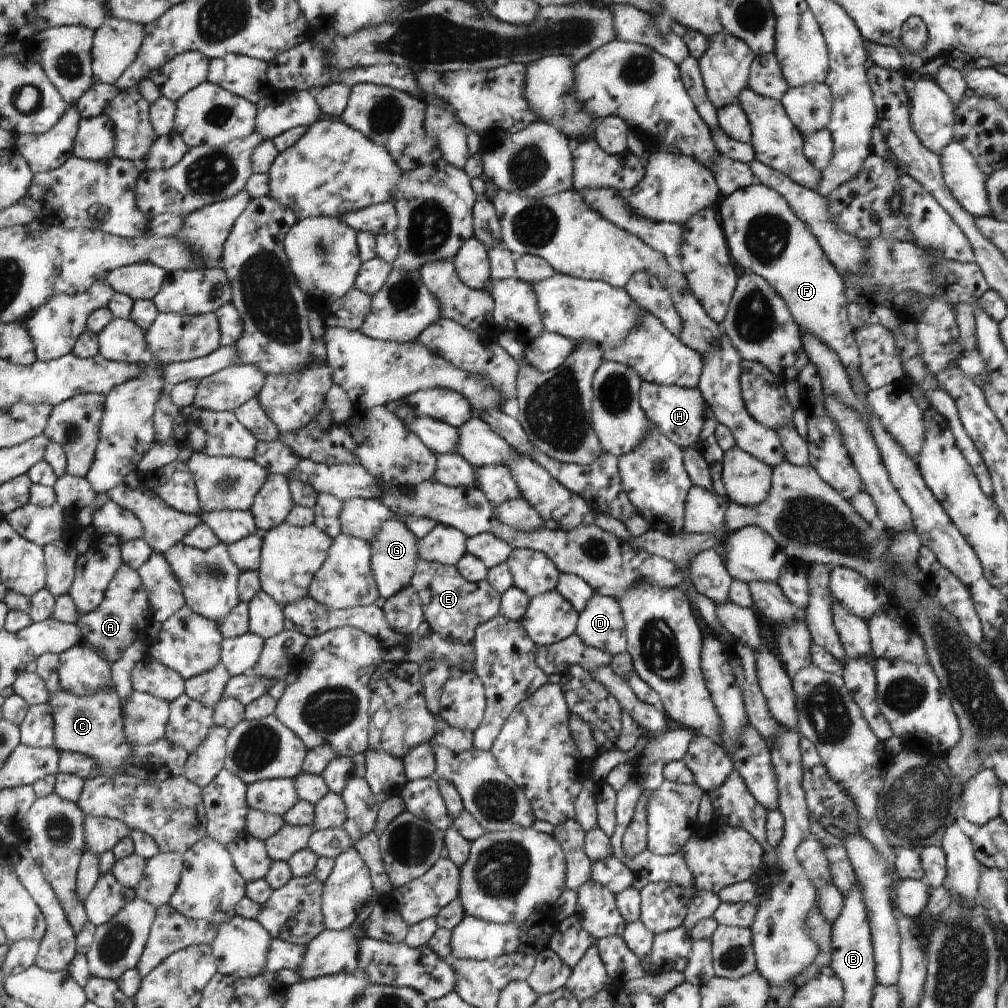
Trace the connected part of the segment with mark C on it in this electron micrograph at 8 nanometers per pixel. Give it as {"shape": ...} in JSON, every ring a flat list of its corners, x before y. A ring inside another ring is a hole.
{"shape":[[114,684,87,695,77,695,60,688,49,696,48,703,53,706,56,749,94,757,101,766,101,774,116,775,123,772,134,747,127,742,123,733,122,705]]}

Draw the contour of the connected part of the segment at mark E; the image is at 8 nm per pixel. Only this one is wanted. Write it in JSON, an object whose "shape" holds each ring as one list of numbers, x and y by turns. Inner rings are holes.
{"shape":[[420,559,411,585,420,596,426,621,440,638,449,643,472,642,476,636,476,627,492,620,500,612,501,592,494,590,486,579,480,583,470,582,454,565]]}

